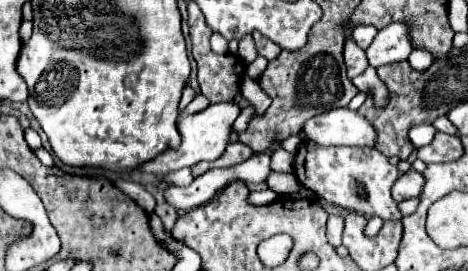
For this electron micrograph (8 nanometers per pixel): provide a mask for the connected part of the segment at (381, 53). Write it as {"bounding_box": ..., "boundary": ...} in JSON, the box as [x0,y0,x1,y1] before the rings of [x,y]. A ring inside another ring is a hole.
{"bounding_box":[366,22,414,68],"boundary":[[[394,22],[388,28],[378,30],[374,42],[366,50],[370,66],[378,68],[382,64],[406,60],[410,56],[410,52],[414,50],[408,32],[410,32],[410,28],[406,22]]]}

